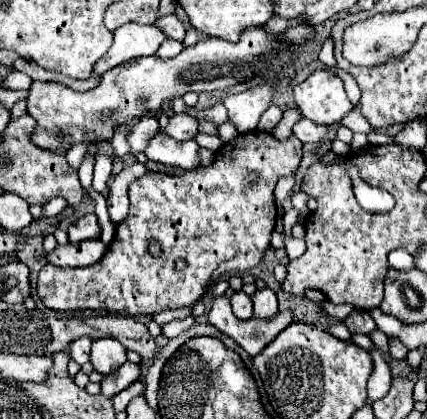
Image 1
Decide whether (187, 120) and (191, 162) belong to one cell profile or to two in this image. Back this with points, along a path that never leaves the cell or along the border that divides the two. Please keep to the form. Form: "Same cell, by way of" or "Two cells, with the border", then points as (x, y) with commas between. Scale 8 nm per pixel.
Two cells, with the border (160, 132), (164, 133), (165, 135), (168, 135), (169, 137), (172, 137), (173, 139), (175, 139), (175, 141), (183, 142), (195, 140)

